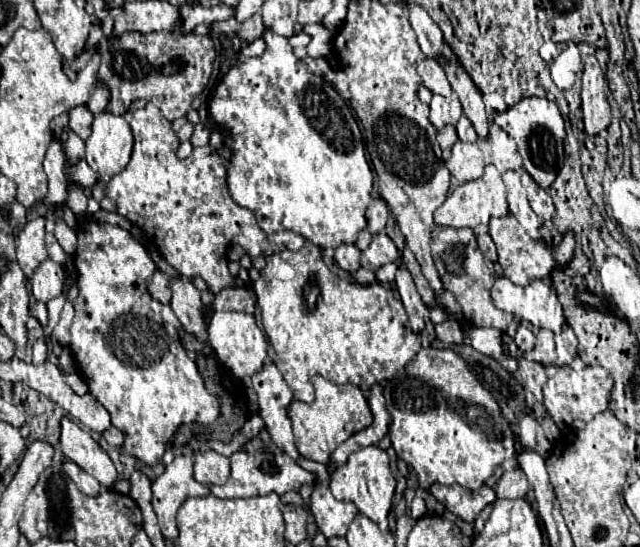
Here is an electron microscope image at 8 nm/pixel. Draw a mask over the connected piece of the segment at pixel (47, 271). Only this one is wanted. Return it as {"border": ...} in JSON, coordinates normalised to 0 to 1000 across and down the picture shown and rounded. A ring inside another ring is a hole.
{"border":[[[81,473],[66,477],[44,510],[44,525],[56,550],[75,550],[100,532],[100,492]]]}

